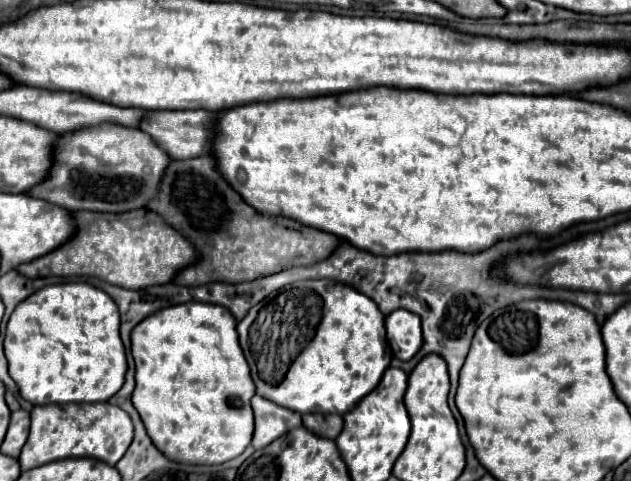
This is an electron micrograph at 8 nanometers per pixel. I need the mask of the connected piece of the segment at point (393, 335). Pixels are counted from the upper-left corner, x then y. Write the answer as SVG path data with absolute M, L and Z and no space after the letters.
M397 309L385 317L387 343L391 347L393 357L401 361L409 361L421 347L421 319L411 311Z

